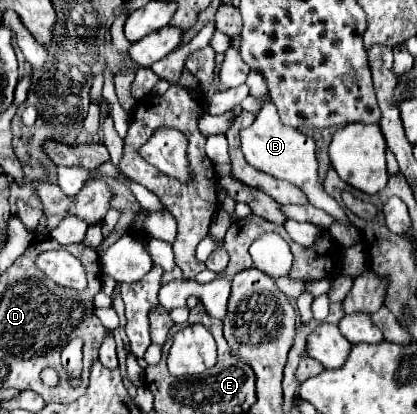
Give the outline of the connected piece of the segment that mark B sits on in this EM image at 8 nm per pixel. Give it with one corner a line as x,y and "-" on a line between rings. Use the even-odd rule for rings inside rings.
273,100
263,104
263,108
259,110
255,122
249,128
241,130
241,146
243,146
243,154
247,156
247,162
253,168
259,168
259,170
263,170
263,172
267,172
267,174
271,174
279,180
287,180
287,182
299,186
307,194
309,204
313,204
315,208
325,210
327,214
331,214
337,220
349,222
343,208
341,208
341,204
337,204
331,196
327,196
327,192
323,188
323,182
319,180
315,140
305,136
303,132
291,128
291,126
285,126
279,120
279,114
277,114
277,108
275,108

